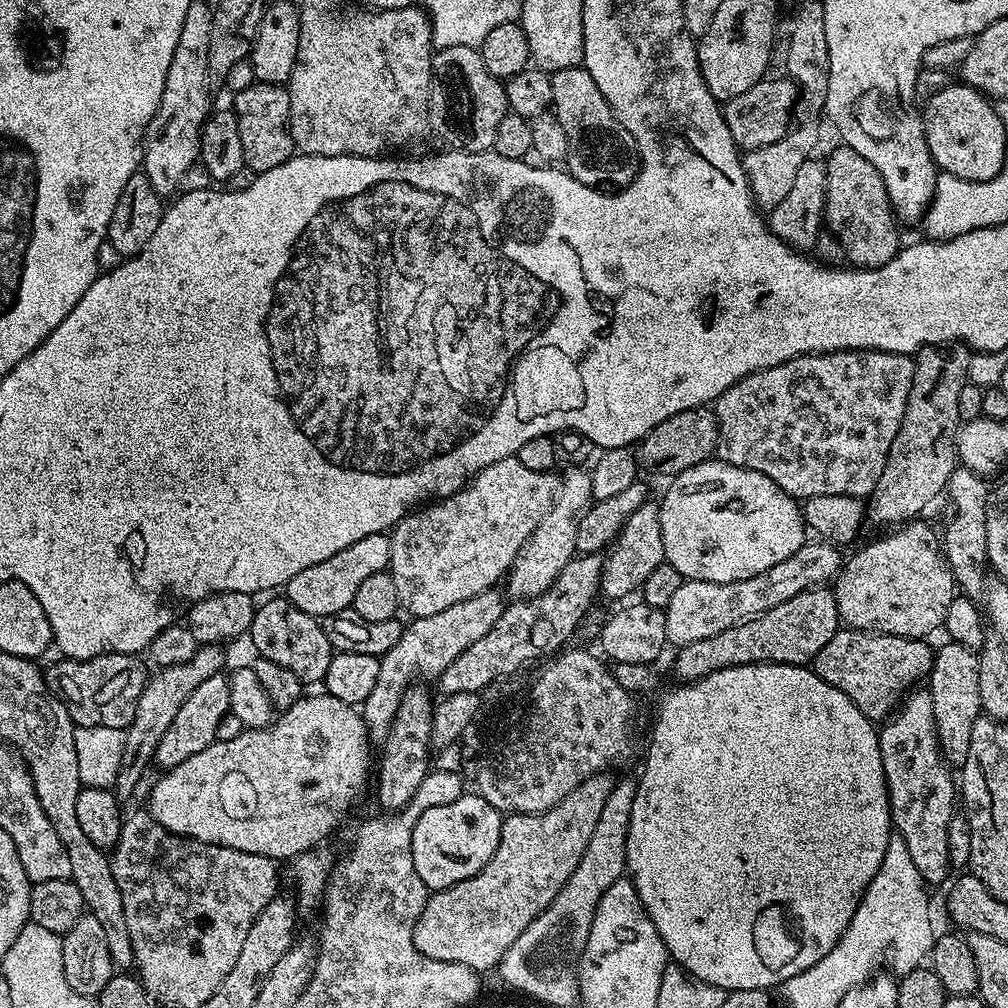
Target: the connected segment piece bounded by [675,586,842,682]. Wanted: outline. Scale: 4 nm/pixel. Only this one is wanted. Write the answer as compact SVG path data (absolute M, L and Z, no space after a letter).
M828 586L811 588L802 594L794 594L794 598L774 606L774 610L766 610L766 614L738 626L730 626L730 630L722 630L722 634L702 638L699 642L690 642L685 648L679 649L675 653L677 681L700 680L718 670L747 664L808 666L818 650L822 650L822 646L826 646L826 642L830 642L830 638L834 638L841 627L835 591Z

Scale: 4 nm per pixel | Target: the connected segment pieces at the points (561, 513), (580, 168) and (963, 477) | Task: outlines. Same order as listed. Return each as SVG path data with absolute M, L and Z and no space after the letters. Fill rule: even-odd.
M568 466L559 473L559 477L560 485L554 494L554 502L550 502L550 510L546 510L542 522L534 526L534 534L530 534L526 542L522 542L522 550L518 550L508 570L506 585L508 584L509 597L529 600L532 596L542 594L577 555L578 522L582 522L586 510L594 503L592 474L587 467Z
M582 66L558 70L551 73L551 78L554 115L566 130L568 175L591 188L629 184L638 175L638 152L632 135L625 130L622 122L618 122L606 98L602 98L598 82L594 82Z
M958 466L954 474L950 474L950 482L946 489L948 504L952 507L952 517L942 532L942 551L948 561L952 577L956 579L956 587L969 600L976 602L984 595L986 575L986 502L990 491L985 477L972 472L966 467Z

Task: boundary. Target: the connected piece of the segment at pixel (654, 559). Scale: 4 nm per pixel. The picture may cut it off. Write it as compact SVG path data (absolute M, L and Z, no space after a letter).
M646 502L630 514L630 518L624 521L620 535L616 537L607 553L604 561L604 573L600 579L600 592L608 595L612 600L620 600L623 596L628 596L632 591L643 589L646 578L650 578L650 573L658 570L658 566L665 563L664 547L662 546L662 522L660 521L660 506L656 502Z

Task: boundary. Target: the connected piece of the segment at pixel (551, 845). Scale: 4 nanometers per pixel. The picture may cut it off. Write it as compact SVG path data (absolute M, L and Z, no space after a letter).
M608 774L591 776L583 780L577 788L570 790L570 794L566 794L566 798L562 798L562 802L558 802L550 810L505 815L500 826L498 850L494 850L490 862L486 862L486 866L482 866L482 870L478 870L478 874L474 874L449 888L433 891L429 895L426 906L414 926L414 946L416 949L422 954L426 954L426 958L434 958L438 962L461 964L472 968L477 974L485 974L484 972L490 971L491 968L493 971L506 954L506 950L510 950L510 946L514 946L514 942L518 942L518 934L522 934L522 930L526 930L526 926L530 926L530 922L534 918L538 918L538 914L542 914L542 910L546 910L546 906L550 906L550 902L554 902L558 890L562 890L562 886L566 886L566 878L570 878L570 874L574 874L574 866L578 866L578 862L582 862L582 854L586 854L586 845L590 843L590 834L594 834L594 825L598 823L598 818L602 815L602 805L606 803L606 798L612 793L613 783L613 777L608 777Z

